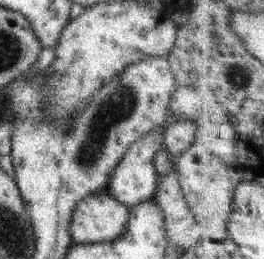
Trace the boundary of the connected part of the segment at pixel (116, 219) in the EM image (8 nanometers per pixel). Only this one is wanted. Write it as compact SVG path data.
M86 195L75 206L70 236L78 243L112 241L126 230L129 207L112 195Z

